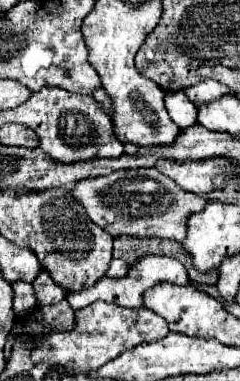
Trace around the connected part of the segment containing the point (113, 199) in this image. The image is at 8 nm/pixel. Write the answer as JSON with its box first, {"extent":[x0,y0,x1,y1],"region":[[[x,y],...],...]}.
{"extent":[71,167,207,241],"region":[[[155,167],[151,169],[121,169],[111,175],[83,179],[71,187],[73,199],[77,199],[89,219],[105,229],[113,237],[161,237],[181,241],[185,237],[187,215],[201,211],[207,199],[183,191],[175,181],[161,175]]]}

